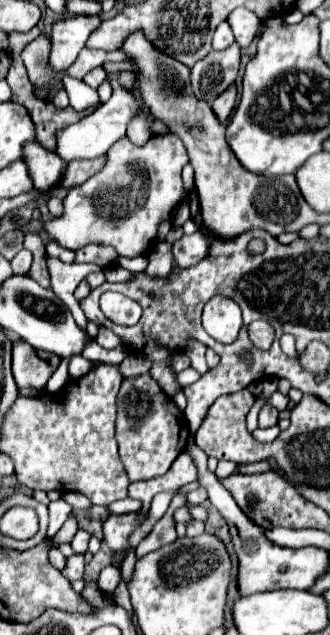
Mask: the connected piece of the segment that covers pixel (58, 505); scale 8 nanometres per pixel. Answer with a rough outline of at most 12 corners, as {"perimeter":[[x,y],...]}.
{"perimeter":[[62,498],[48,504],[50,524],[46,536],[62,528],[72,506]]}

